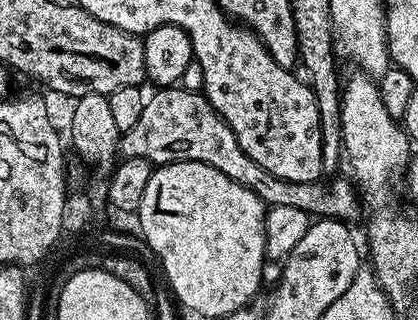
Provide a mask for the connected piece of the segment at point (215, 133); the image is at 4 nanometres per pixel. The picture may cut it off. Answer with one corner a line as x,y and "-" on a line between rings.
177,85
161,87
153,92
153,95
149,94
145,98
142,117
138,117
138,122
121,134
121,156
144,159
153,165
182,161
205,163
218,169
218,173
226,173
226,177
250,188
268,207
294,205
294,209
302,209
309,217
352,221
359,211
361,214
362,203
351,178
333,178
329,187
324,181
282,181
282,177
266,173
262,165
250,161
250,157
242,153
242,145
238,145
238,137
234,137
230,125
226,125
226,121
210,106
199,90
187,91
184,85

